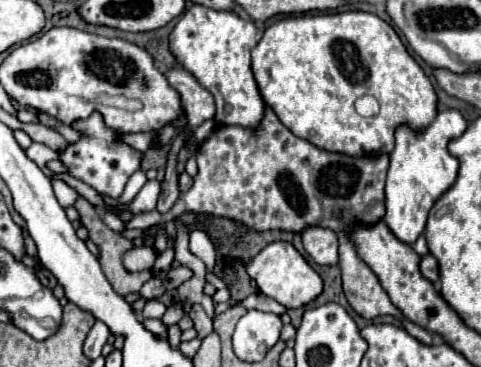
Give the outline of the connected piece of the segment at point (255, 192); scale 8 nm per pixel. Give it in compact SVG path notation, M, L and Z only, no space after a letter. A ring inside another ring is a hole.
M265 106L263 120L255 128L243 128L243 126L223 126L219 124L213 132L211 138L207 138L203 144L197 148L197 166L199 172L193 178L193 186L189 192L183 192L175 206L167 214L159 214L153 210L151 214L137 214L127 228L141 228L149 230L153 226L165 224L169 220L175 220L177 216L185 212L193 214L209 214L209 216L219 216L219 218L229 218L235 222L245 224L251 230L265 232L265 230L281 230L289 234L301 234L309 226L319 226L319 228L329 228L335 232L339 240L339 268L341 268L341 280L343 280L343 292L351 304L351 308L361 314L363 318L371 320L381 314L393 314L397 316L405 326L405 330L417 338L419 342L431 346L435 344L435 336L417 324L407 320L399 310L391 304L387 292L381 288L377 276L373 270L359 258L353 242L347 236L347 228L353 228L357 224L373 226L383 220L385 216L385 174L389 168L389 156L387 154L377 154L377 156L349 156L349 154L339 154L339 152L325 152L317 148L315 144L297 138L291 130L287 130L275 112Z

